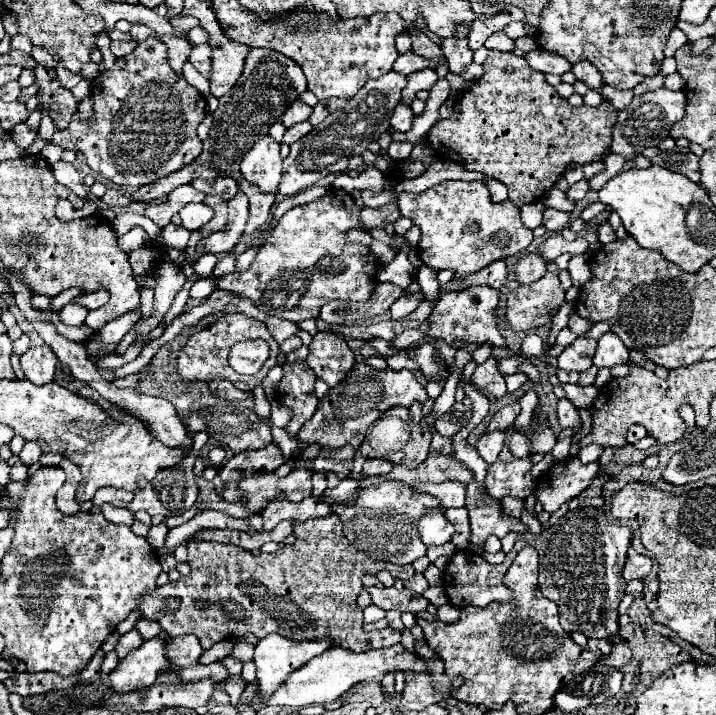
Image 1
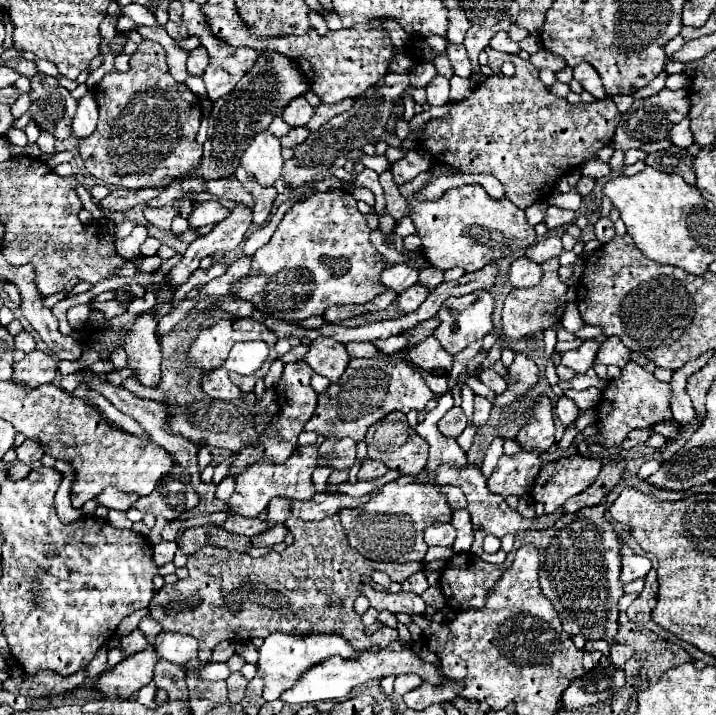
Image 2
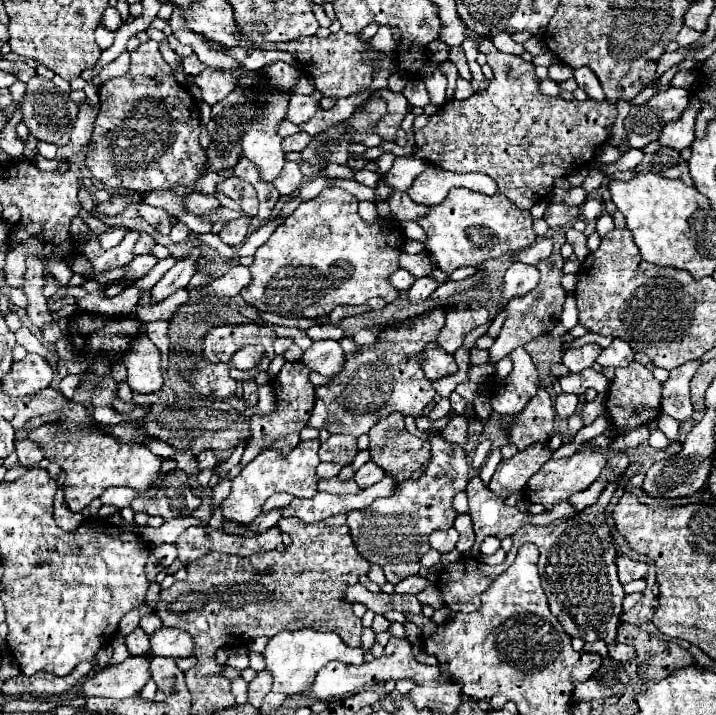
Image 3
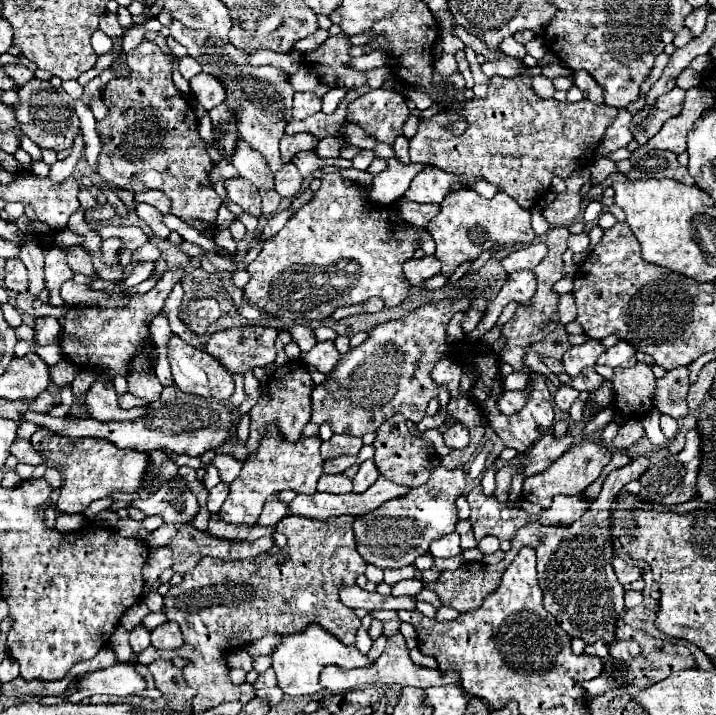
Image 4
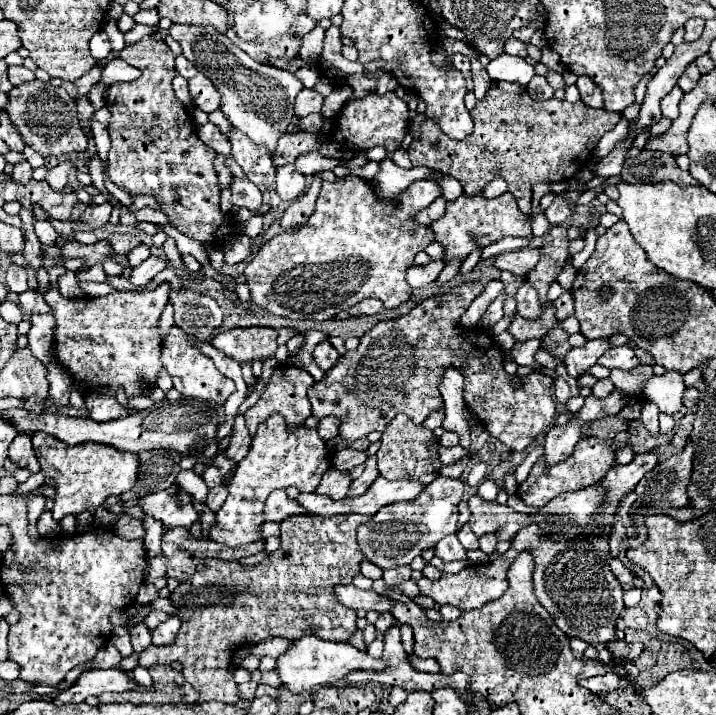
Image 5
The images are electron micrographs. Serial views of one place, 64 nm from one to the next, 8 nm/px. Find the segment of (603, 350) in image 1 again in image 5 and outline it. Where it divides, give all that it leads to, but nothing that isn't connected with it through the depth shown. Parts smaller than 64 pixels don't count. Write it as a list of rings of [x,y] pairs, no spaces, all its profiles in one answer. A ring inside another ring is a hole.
[[[614,346],[610,350],[606,350],[602,354],[602,358],[598,360],[600,366],[606,366],[606,368],[620,368],[620,370],[632,370],[636,368],[640,362],[634,354],[634,350],[630,346]]]

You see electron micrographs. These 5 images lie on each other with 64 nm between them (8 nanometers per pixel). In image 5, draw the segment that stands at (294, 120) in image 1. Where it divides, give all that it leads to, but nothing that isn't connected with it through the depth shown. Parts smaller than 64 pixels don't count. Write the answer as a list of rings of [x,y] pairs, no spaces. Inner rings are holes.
[[[302,90],[296,98],[296,104],[294,104],[294,112],[304,118],[308,114],[314,114],[314,112],[320,112],[322,108],[322,102],[324,102],[324,96],[314,92],[314,90]]]

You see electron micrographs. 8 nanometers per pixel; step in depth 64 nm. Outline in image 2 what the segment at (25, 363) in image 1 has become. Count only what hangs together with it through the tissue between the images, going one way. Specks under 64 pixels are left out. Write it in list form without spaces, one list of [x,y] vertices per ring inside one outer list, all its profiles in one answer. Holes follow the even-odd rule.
[[[34,350],[24,356],[24,360],[14,362],[12,382],[24,388],[38,388],[42,384],[50,384],[54,380],[54,360],[52,356]]]

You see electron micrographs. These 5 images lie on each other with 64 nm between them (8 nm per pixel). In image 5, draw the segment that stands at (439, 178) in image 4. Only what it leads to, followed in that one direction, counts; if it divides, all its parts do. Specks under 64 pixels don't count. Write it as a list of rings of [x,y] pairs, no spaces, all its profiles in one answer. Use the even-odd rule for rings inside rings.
[[[350,176],[344,180],[344,184],[338,184],[338,182],[324,182],[322,184],[322,190],[320,190],[320,196],[318,196],[318,202],[316,202],[316,210],[312,214],[312,218],[308,218],[308,222],[300,228],[300,230],[294,230],[292,234],[278,234],[274,236],[272,240],[268,240],[258,252],[256,256],[246,264],[244,268],[244,276],[246,276],[246,286],[250,288],[250,294],[252,294],[252,300],[256,306],[276,314],[276,316],[284,316],[284,318],[290,318],[290,320],[316,320],[316,322],[324,322],[324,320],[330,320],[334,318],[340,310],[348,310],[352,308],[354,304],[362,302],[364,298],[378,298],[384,302],[384,308],[398,308],[402,302],[406,302],[410,296],[412,296],[412,288],[408,286],[406,282],[406,270],[410,266],[414,266],[414,256],[418,252],[422,252],[428,244],[434,242],[434,232],[428,228],[428,226],[420,226],[418,222],[414,222],[414,216],[430,206],[438,196],[440,196],[440,186],[434,182],[434,180],[420,180],[420,182],[412,182],[404,192],[400,192],[398,196],[394,198],[382,198],[374,192],[374,186],[370,180],[364,180],[364,178],[358,178],[358,176]]]

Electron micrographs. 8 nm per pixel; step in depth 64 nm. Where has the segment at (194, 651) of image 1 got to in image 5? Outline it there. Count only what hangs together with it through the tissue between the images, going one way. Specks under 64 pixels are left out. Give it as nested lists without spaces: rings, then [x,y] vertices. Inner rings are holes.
[[[170,616],[166,622],[162,622],[162,624],[152,632],[152,636],[154,636],[152,642],[154,642],[156,646],[172,644],[174,638],[176,638],[176,634],[178,634],[180,624],[182,624],[182,620],[180,620],[178,616]]]

